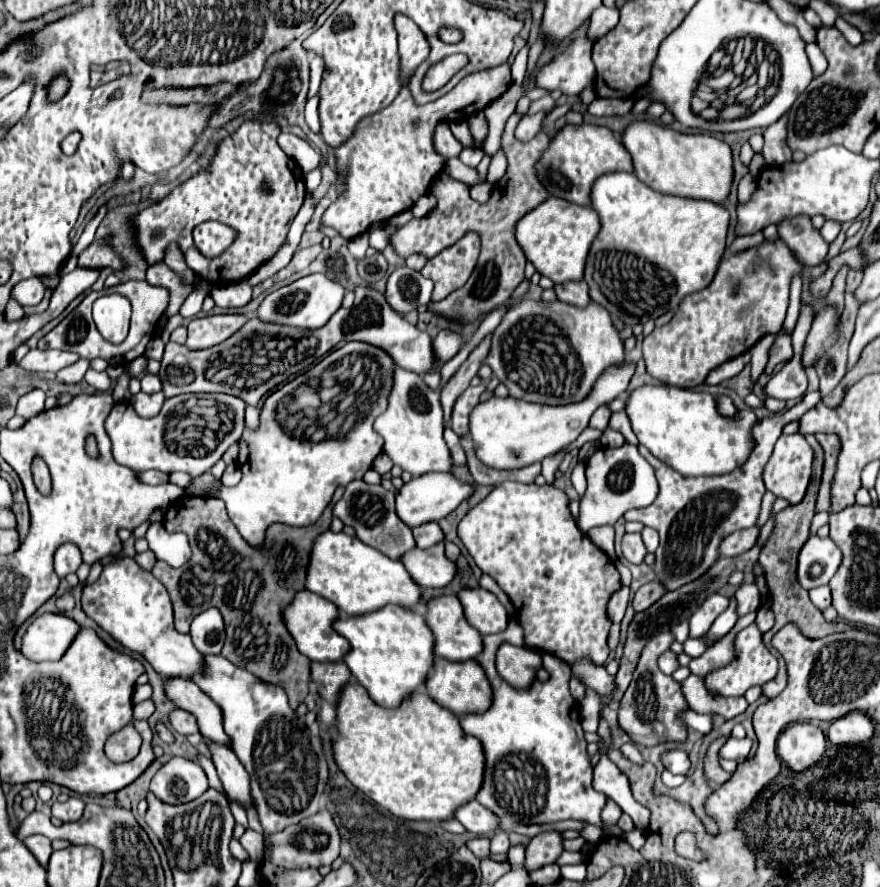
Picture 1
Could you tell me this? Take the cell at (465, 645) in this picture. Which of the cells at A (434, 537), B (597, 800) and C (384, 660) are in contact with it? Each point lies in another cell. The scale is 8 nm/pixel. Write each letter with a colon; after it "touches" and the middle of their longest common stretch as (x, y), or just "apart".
A: apart
B: touches (482, 649)
C: touches (434, 638)

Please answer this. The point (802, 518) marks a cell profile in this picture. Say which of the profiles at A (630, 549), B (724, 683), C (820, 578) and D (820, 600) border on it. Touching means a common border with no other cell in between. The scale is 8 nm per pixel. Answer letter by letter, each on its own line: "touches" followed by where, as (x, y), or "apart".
A: apart
B: touches (775, 657)
C: touches (796, 567)
D: touches (813, 604)

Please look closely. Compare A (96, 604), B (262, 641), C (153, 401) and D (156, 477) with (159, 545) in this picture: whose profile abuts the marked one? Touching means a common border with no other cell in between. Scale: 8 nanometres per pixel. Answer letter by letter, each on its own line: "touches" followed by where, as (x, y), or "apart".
A: apart
B: touches (188, 542)
C: apart
D: apart

